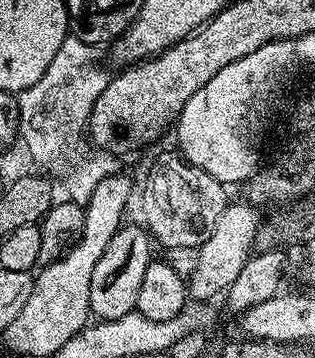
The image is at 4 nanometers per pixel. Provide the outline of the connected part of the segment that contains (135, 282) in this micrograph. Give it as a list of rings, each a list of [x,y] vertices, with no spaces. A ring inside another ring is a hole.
[[[124,223],[109,238],[109,246],[93,266],[93,282],[89,286],[89,306],[91,316],[100,321],[125,318],[125,314],[135,311],[137,306],[137,293],[141,290],[141,282],[145,278],[145,266],[149,266],[153,259],[153,240],[146,227],[138,223]]]

